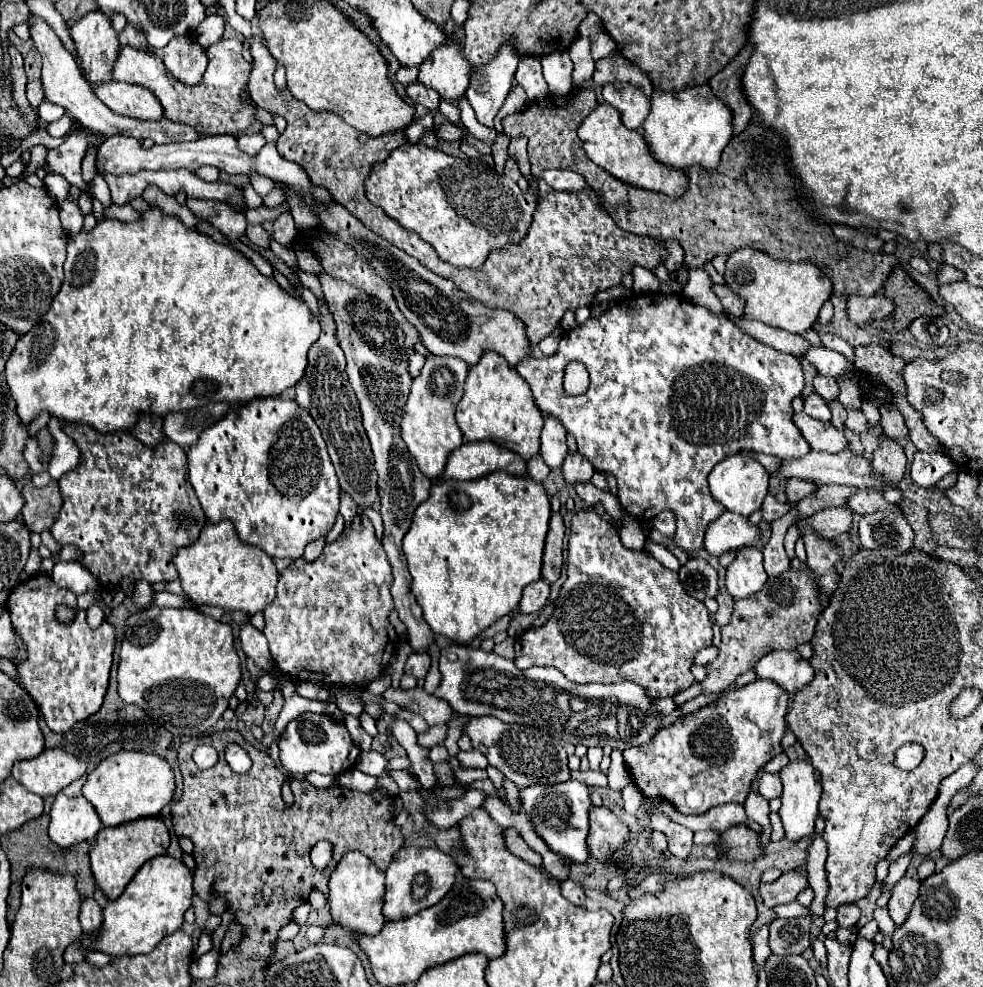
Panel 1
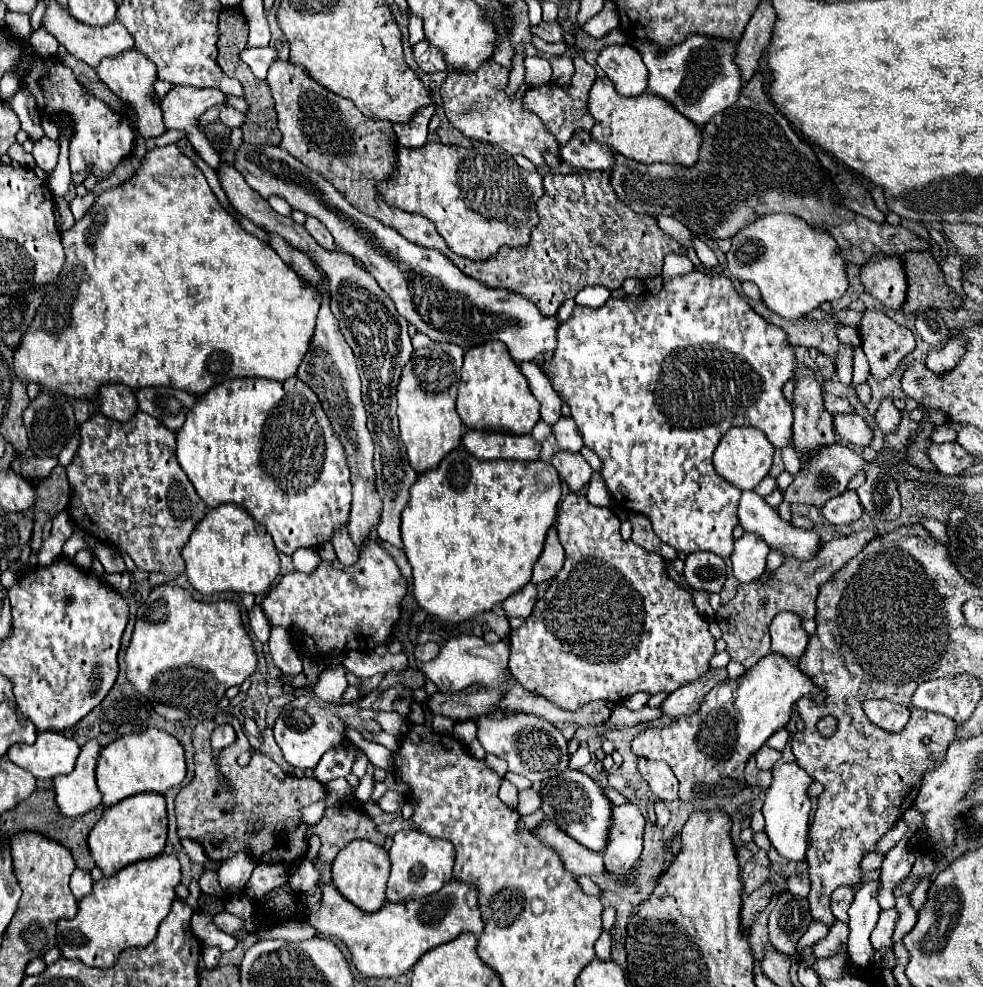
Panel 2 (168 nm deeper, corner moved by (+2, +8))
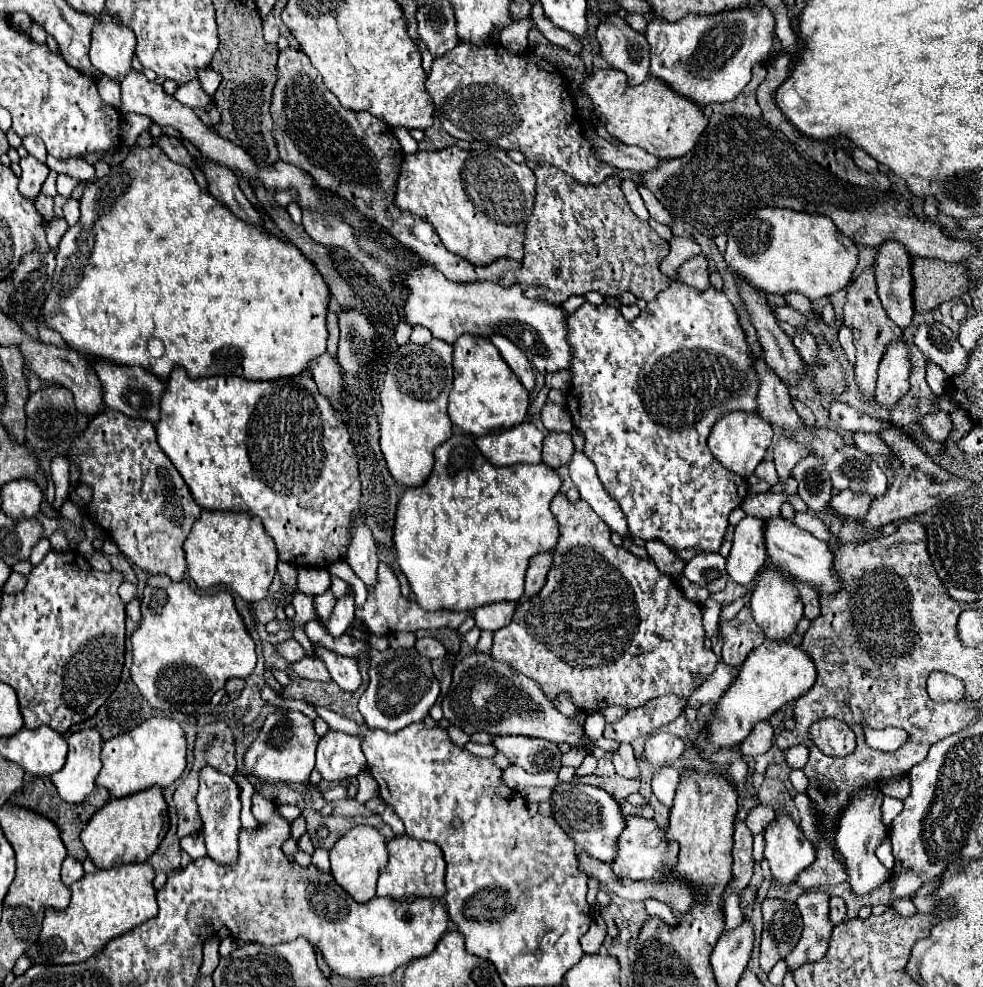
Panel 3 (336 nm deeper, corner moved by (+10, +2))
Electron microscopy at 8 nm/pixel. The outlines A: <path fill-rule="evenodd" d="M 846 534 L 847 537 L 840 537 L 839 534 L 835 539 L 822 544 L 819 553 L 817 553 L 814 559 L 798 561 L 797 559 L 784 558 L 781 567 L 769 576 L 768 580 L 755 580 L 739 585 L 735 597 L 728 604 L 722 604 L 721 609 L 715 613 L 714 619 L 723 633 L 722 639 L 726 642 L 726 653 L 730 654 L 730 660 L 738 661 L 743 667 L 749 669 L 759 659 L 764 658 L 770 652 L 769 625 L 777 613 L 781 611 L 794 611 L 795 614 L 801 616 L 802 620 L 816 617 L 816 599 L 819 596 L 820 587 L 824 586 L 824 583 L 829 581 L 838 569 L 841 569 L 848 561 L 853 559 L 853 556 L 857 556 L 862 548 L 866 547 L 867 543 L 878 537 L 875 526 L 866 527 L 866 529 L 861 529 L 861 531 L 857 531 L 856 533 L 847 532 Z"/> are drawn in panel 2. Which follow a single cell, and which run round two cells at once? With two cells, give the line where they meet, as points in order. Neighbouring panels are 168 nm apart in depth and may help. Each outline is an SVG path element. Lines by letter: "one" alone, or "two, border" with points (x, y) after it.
A: one

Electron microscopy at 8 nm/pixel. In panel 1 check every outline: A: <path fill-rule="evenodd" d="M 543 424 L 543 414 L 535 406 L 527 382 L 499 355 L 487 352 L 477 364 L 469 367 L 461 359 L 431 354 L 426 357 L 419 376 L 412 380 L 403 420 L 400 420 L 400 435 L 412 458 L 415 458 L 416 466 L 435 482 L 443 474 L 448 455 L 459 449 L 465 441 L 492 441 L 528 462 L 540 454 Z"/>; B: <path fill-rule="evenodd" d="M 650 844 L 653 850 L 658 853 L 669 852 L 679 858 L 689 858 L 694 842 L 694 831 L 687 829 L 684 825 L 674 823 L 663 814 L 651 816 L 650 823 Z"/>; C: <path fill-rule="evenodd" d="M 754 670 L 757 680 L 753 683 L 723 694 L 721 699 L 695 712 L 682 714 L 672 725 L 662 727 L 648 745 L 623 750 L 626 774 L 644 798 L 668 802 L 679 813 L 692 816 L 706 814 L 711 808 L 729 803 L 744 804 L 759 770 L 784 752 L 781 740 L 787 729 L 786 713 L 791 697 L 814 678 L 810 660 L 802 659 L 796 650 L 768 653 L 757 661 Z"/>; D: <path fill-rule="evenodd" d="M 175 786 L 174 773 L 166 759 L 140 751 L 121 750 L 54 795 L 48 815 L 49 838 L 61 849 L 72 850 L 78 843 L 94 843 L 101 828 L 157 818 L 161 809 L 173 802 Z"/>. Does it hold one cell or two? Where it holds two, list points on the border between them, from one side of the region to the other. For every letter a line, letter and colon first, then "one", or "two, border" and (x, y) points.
A: two, border (469, 367), (461, 398), (455, 404), (455, 422), (461, 436), (465, 440)
B: two, border (650, 830), (658, 830), (664, 835), (668, 849)
C: two, border (757, 678), (766, 678), (775, 682), (791, 696)
D: two, border (88, 775), (80, 790), (82, 796), (94, 808), (104, 826)

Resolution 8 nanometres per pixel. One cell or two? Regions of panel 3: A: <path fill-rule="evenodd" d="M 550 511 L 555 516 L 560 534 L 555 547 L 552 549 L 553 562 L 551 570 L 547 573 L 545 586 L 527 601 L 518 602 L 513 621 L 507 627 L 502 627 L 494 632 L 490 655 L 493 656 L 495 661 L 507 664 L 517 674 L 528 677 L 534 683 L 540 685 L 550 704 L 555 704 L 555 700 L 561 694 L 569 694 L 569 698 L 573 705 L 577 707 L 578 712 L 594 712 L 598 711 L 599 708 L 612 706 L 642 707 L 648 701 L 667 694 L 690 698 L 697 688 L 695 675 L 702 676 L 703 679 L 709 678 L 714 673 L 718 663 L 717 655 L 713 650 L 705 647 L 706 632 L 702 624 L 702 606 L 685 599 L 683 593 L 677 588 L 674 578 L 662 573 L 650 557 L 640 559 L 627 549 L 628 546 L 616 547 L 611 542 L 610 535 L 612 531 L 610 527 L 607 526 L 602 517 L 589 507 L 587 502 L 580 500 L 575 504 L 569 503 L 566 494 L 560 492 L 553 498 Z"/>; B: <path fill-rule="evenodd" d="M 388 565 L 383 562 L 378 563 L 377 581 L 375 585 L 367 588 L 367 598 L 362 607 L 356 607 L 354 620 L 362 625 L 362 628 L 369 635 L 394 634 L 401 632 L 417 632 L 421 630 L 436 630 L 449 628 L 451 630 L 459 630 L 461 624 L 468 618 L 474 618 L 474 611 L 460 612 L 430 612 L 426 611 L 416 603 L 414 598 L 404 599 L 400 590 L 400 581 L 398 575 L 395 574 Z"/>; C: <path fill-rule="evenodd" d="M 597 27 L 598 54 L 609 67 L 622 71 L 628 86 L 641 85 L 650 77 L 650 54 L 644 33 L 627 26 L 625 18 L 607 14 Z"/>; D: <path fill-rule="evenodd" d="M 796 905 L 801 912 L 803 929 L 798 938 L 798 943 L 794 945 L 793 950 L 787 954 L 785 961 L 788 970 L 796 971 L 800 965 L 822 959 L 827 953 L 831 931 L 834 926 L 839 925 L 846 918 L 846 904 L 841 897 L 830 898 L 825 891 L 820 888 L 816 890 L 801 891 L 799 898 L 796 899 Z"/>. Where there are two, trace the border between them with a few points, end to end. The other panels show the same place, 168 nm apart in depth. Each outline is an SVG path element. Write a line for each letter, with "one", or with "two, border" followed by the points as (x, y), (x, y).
A: one
B: one
C: one
D: two, border (830, 898), (828, 919), (833, 926)

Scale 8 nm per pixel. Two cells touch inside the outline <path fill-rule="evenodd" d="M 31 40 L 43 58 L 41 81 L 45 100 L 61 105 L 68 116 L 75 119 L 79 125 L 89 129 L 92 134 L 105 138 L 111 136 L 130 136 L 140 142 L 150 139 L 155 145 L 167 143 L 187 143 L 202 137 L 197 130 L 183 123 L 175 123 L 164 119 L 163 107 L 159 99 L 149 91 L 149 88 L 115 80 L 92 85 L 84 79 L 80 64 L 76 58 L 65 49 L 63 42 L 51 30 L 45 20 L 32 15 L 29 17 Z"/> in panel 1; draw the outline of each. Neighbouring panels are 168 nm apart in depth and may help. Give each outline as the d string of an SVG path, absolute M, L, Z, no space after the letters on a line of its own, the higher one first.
M32 15L29 17L29 26L31 30L31 40L43 58L43 68L41 81L43 82L43 93L45 100L61 105L68 116L75 119L79 125L89 129L92 134L101 135L105 138L111 136L130 136L140 142L150 139L155 145L164 145L167 143L187 143L195 141L202 137L197 130L183 123L175 123L170 119L159 119L159 121L142 121L115 114L107 105L104 105L97 95L94 95L93 85L84 79L80 64L77 64L76 58L65 49L63 42L56 33L51 30L45 20Z
M112 80L93 85L93 91L115 114L142 121L164 118L161 103L149 88Z

